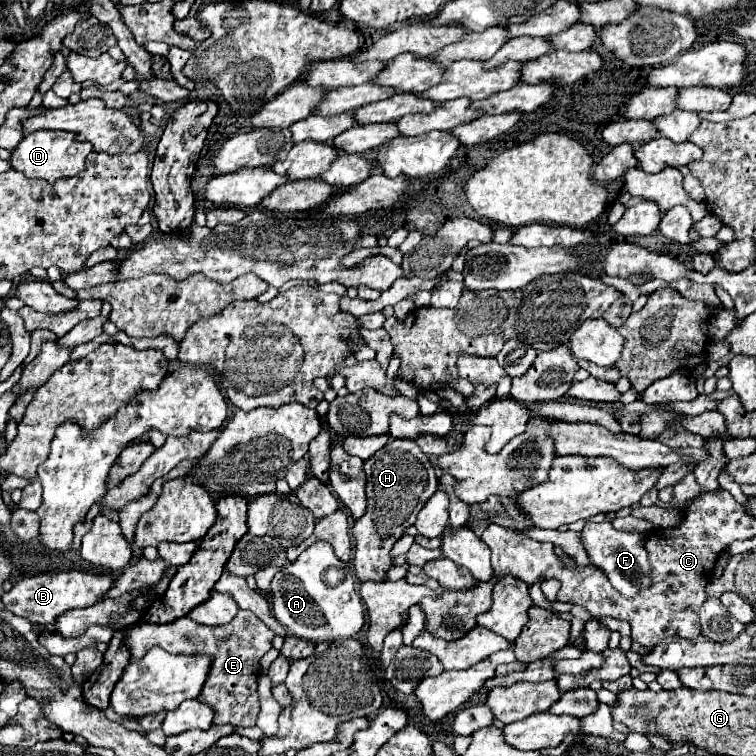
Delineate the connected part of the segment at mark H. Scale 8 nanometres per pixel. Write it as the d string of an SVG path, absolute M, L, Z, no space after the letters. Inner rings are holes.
M389 440L389 444L377 450L365 460L367 474L367 512L355 522L355 572L361 582L383 580L391 568L391 546L403 536L403 528L415 522L417 512L437 492L437 476L429 458L413 440Z

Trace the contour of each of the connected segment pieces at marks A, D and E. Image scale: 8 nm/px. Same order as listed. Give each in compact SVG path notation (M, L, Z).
M315 542L299 558L283 566L271 582L271 608L273 616L289 630L289 634L319 642L347 640L355 636L363 624L361 596L355 592L355 578L345 562L335 558L329 542Z
M37 130L27 134L21 144L11 152L11 168L23 172L27 178L43 178L55 182L57 178L75 176L85 168L85 158L93 150L91 142L79 142L77 134L65 130Z
M239 610L237 616L223 626L203 626L193 622L189 616L183 616L171 624L135 624L127 630L125 644L133 658L143 658L153 646L161 646L171 654L211 656L211 670L199 694L199 702L207 702L215 710L215 724L255 726L259 714L259 660L271 650L273 636L273 630L255 618L255 614Z

